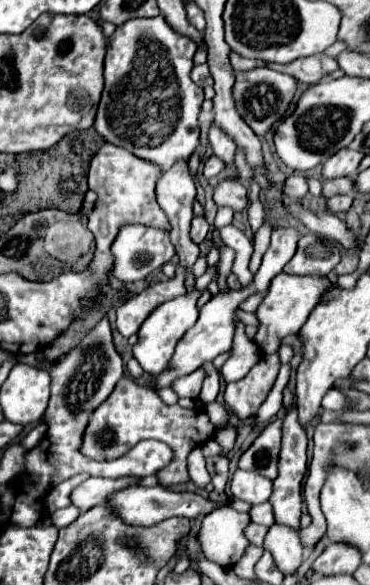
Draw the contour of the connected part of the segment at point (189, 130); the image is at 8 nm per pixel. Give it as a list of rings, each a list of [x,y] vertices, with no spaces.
[[[161,16],[121,24],[107,42],[105,90],[95,116],[97,134],[155,164],[161,174],[175,162],[189,160],[199,146],[197,116],[203,102],[203,88],[191,80],[195,50],[197,46],[173,34]]]

